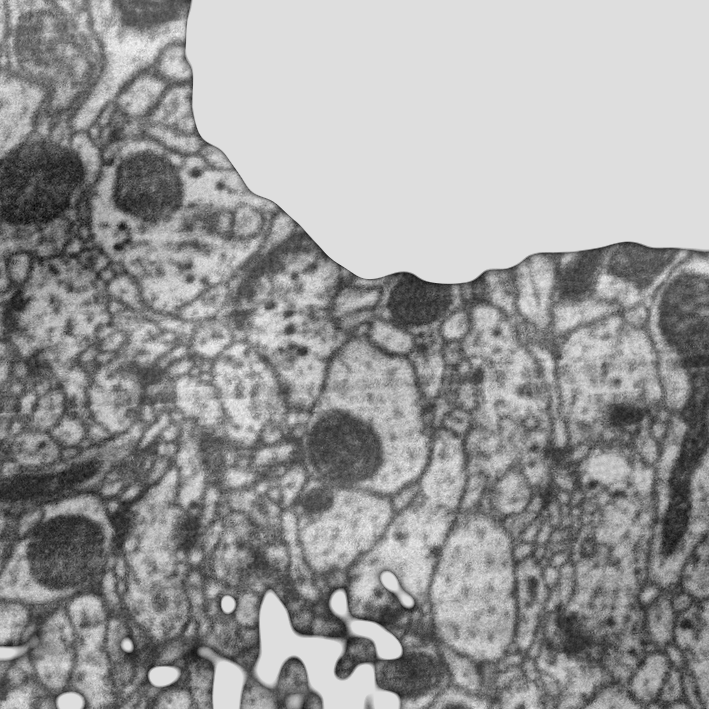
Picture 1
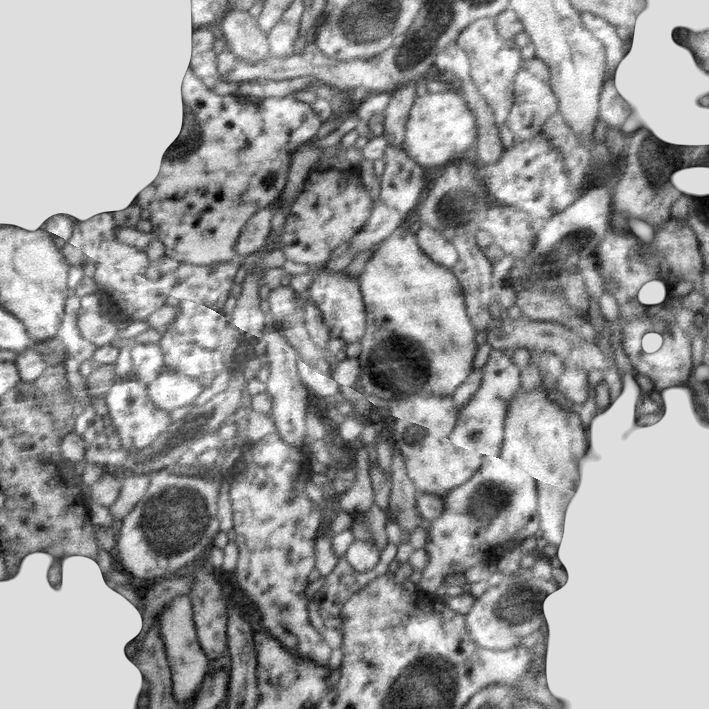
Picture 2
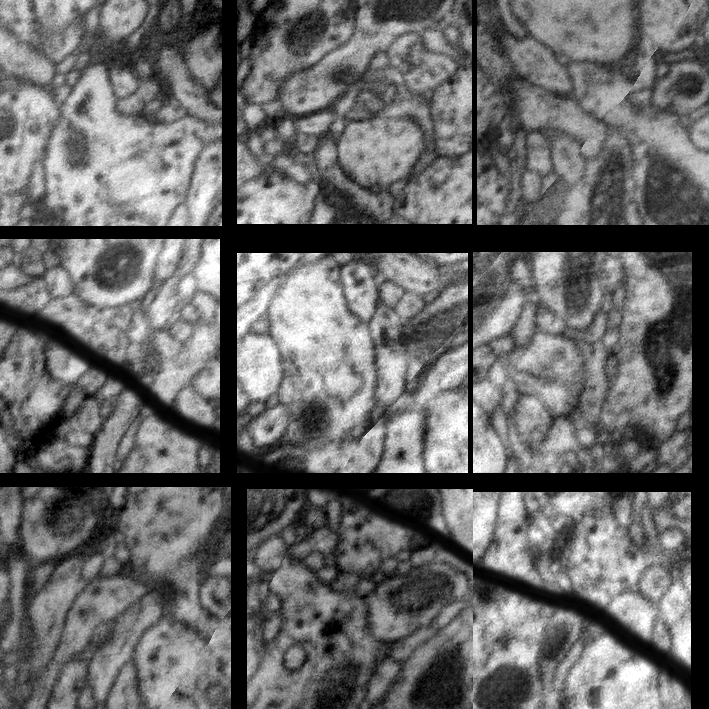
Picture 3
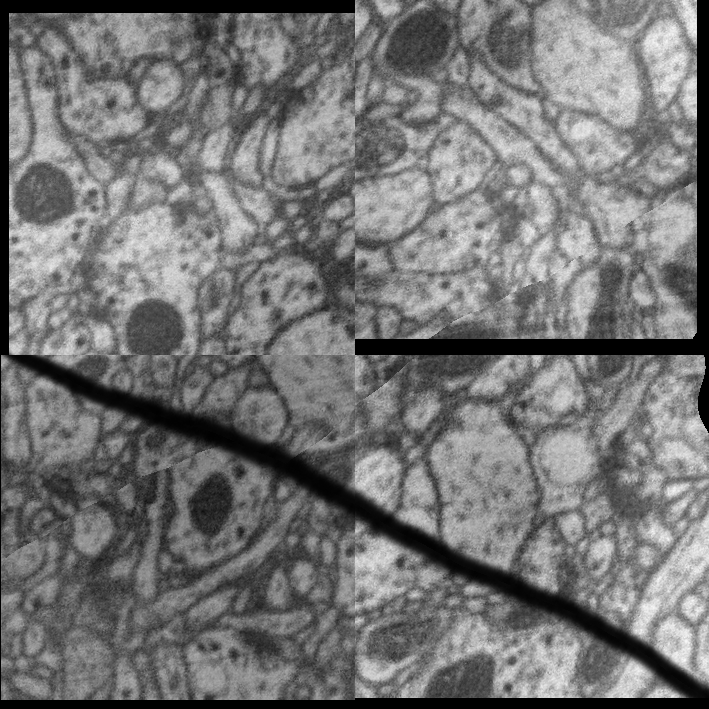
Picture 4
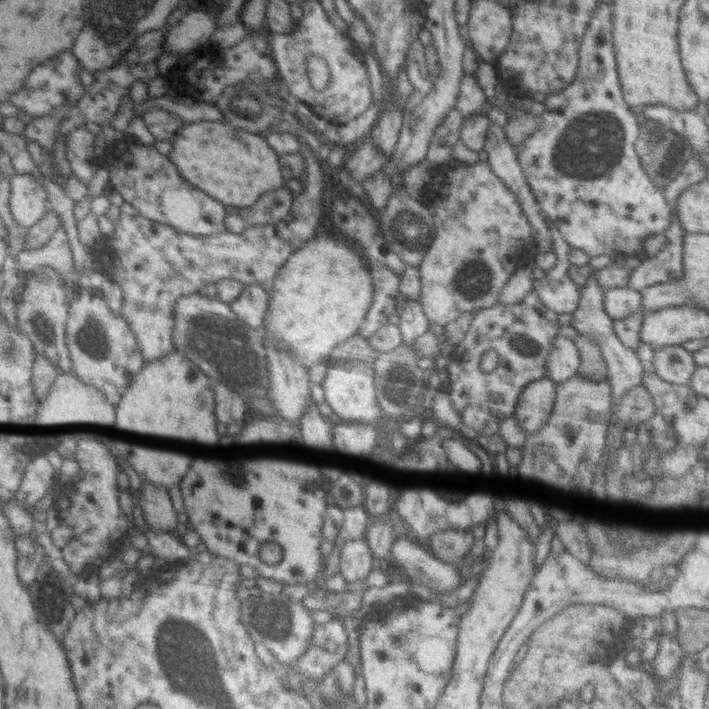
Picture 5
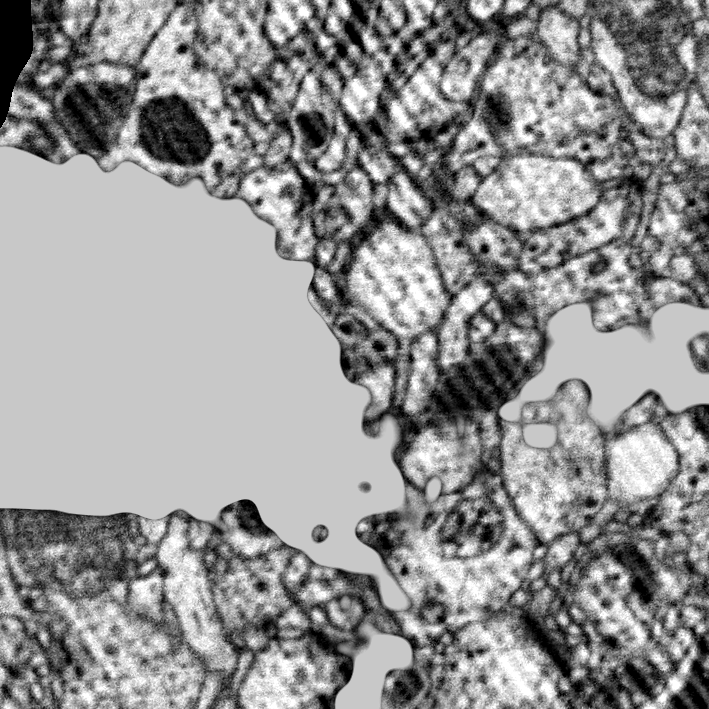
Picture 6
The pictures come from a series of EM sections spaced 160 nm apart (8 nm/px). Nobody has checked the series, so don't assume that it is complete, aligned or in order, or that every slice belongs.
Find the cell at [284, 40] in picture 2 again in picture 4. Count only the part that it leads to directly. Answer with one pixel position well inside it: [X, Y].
[243, 161]

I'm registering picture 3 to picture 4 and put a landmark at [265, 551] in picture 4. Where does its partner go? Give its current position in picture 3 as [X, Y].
[221, 536]

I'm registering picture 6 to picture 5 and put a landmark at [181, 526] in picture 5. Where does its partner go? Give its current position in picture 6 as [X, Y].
[524, 594]

